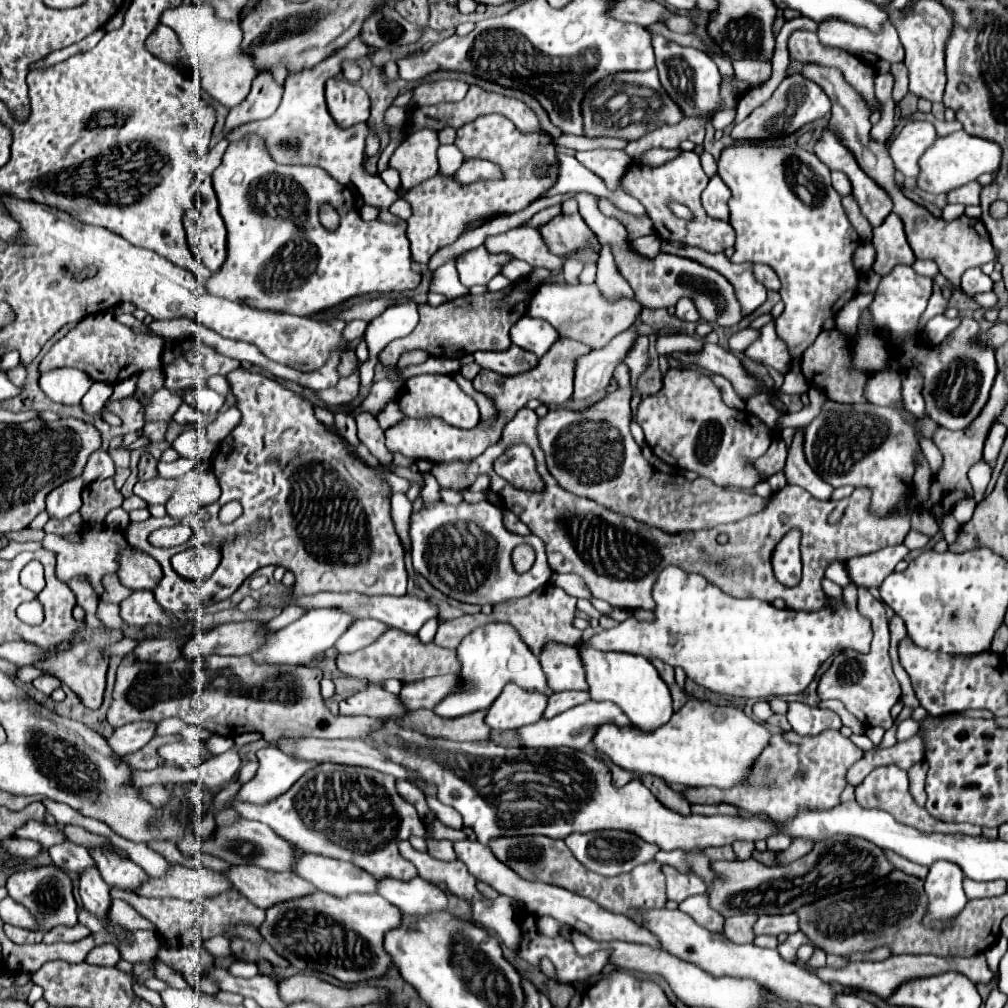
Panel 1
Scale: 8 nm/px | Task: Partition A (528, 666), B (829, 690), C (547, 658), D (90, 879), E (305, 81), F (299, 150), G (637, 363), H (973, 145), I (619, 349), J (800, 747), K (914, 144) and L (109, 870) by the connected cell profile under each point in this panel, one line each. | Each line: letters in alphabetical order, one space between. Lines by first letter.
A
B
C
D
E F
G
H
I
J
K
L

